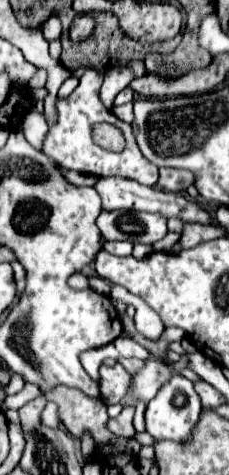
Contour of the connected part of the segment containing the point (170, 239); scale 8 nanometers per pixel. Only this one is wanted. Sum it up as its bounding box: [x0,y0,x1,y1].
[154,231,180,253]

